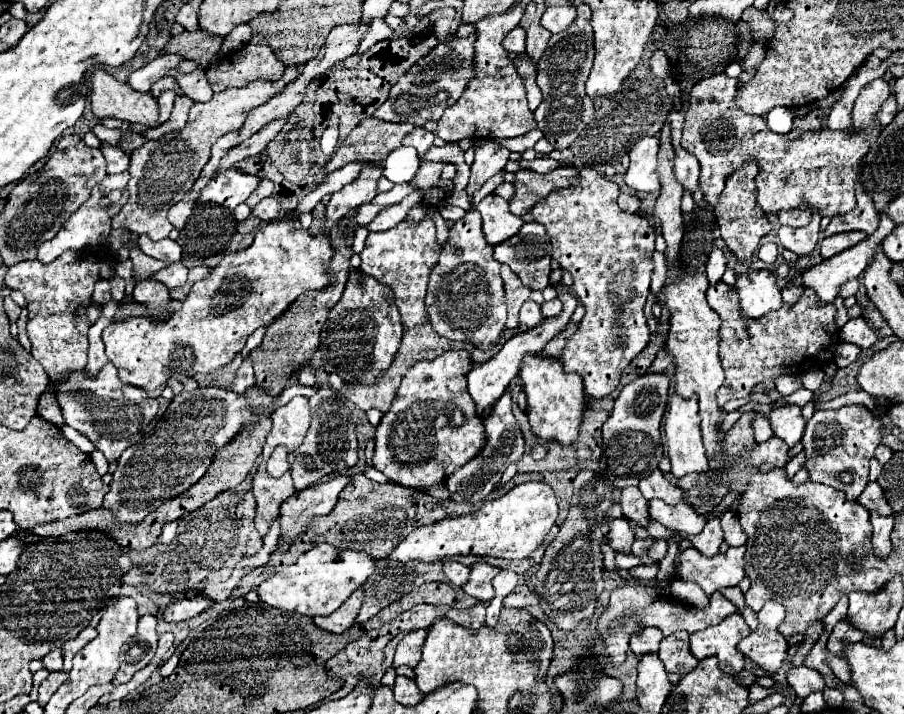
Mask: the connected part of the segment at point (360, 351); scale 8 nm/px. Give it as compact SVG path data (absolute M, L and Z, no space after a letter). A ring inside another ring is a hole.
M350 269L342 299L330 309L328 321L322 327L320 355L322 367L328 373L338 373L344 381L374 383L376 375L386 371L400 347L404 325L400 321L398 307L394 305L394 293L386 289L374 277L366 277L360 269ZM362 277L362 281L358 281Z

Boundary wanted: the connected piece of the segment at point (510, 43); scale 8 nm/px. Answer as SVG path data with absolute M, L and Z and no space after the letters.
M514 27L502 41L504 49L510 53L524 53L524 43L526 43L526 31L522 27Z

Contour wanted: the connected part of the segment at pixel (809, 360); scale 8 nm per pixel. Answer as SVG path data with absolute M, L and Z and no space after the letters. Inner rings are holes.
M718 281L708 287L708 305L718 313L722 321L718 345L726 379L716 393L720 407L732 399L746 399L750 391L766 379L776 381L782 375L802 375L808 369L824 369L828 363L832 363L836 347L842 343L840 327L834 321L836 307L834 303L818 305L814 289L806 285L802 289L804 291L798 303L784 303L782 309L766 313L766 317L760 317L758 321L746 321L738 309L738 291L732 285Z

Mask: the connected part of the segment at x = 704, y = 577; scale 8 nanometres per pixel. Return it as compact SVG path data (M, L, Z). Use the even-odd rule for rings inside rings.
M740 545L730 547L726 553L718 553L716 557L706 557L700 555L694 547L684 549L678 555L678 563L674 565L670 579L694 581L710 597L714 591L738 585L742 581L745 551L746 546Z

